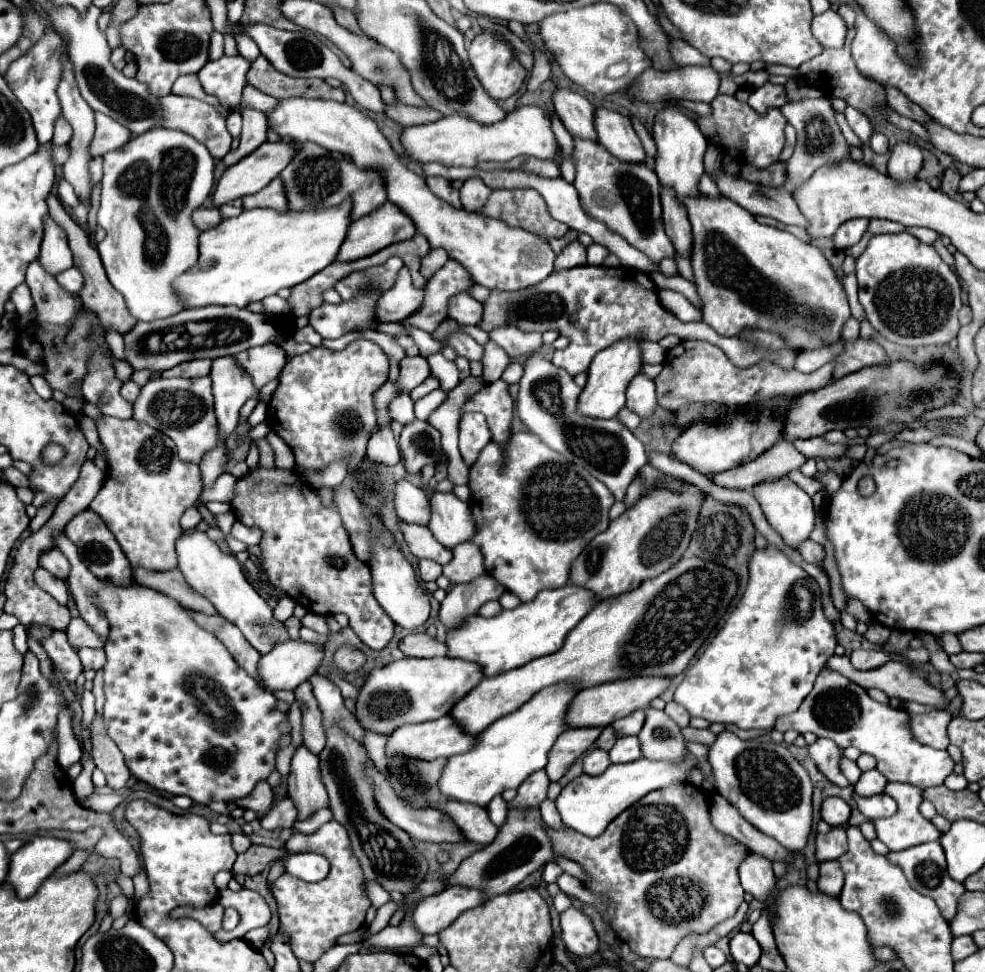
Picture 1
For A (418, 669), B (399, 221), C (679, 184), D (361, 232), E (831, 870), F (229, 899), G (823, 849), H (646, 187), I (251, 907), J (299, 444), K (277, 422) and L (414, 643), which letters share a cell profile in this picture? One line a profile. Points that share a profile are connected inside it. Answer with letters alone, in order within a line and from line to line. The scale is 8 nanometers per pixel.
A
B D
C
E
F I
G
H
J K
L

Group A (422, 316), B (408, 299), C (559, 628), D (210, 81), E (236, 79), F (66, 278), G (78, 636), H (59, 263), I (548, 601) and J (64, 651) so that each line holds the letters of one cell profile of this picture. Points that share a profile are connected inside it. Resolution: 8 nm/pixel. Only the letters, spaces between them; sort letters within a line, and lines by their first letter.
A
B
C I
D E
F
G
H
J

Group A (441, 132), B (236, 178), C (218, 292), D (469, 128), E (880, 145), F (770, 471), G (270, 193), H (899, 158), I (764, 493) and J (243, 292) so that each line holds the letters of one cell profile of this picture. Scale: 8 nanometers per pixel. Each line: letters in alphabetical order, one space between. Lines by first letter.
A D
B
C J
E
F
G
H
I

